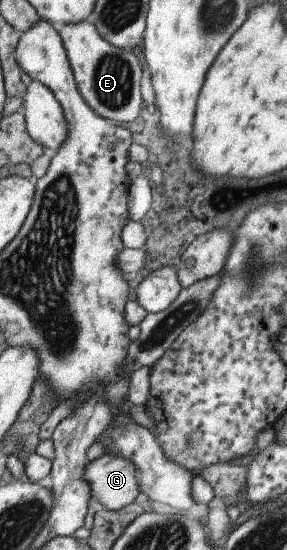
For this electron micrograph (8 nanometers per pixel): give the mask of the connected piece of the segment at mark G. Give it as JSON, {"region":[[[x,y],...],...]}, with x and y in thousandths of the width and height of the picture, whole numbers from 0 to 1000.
{"region":[[[359,825],[345,835],[307,842],[296,851],[293,871],[317,884],[321,904],[383,927],[418,927],[477,913],[474,904],[491,895],[481,845],[380,825]]]}

